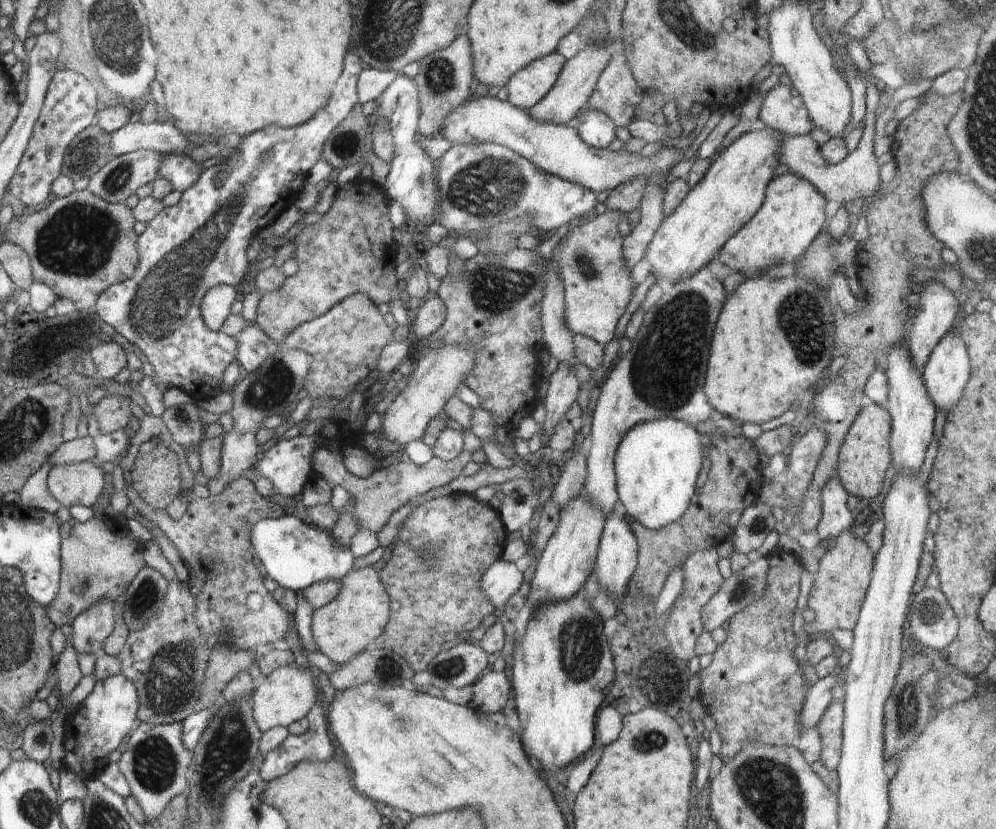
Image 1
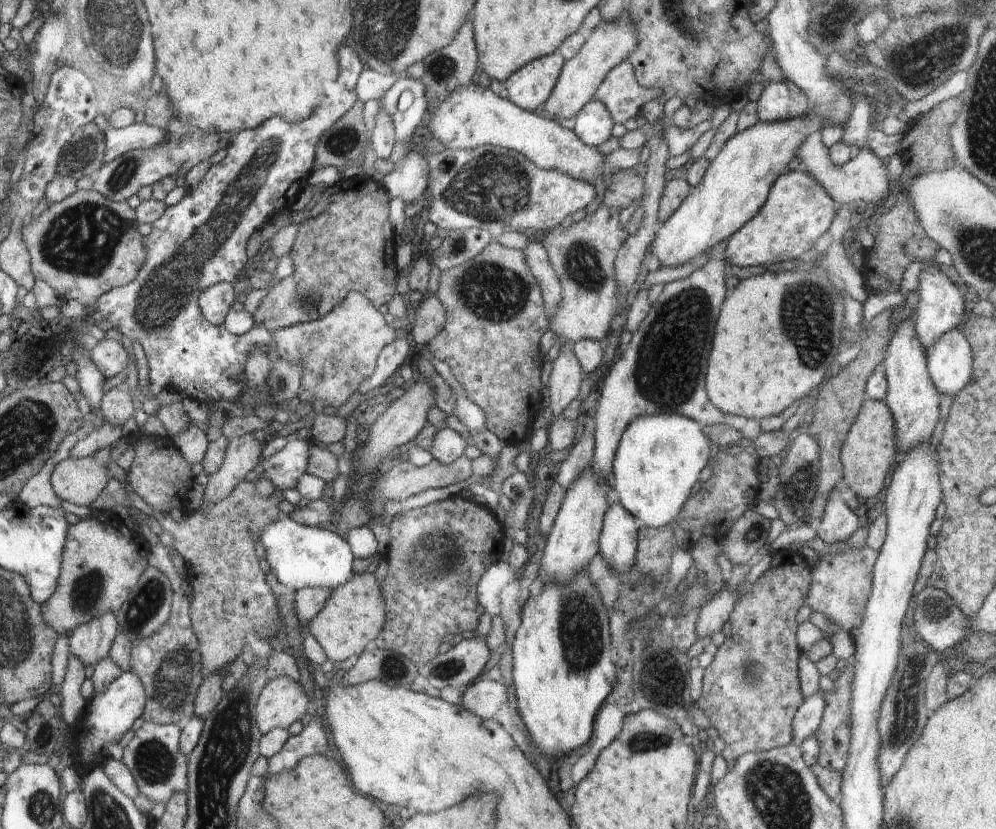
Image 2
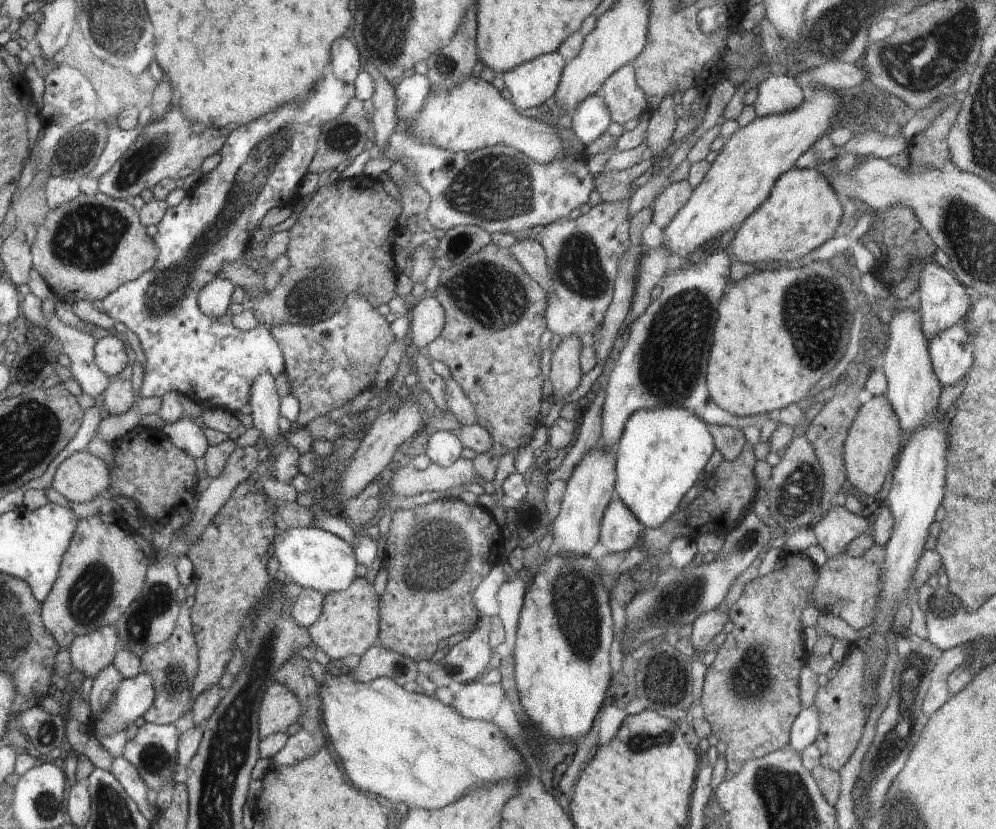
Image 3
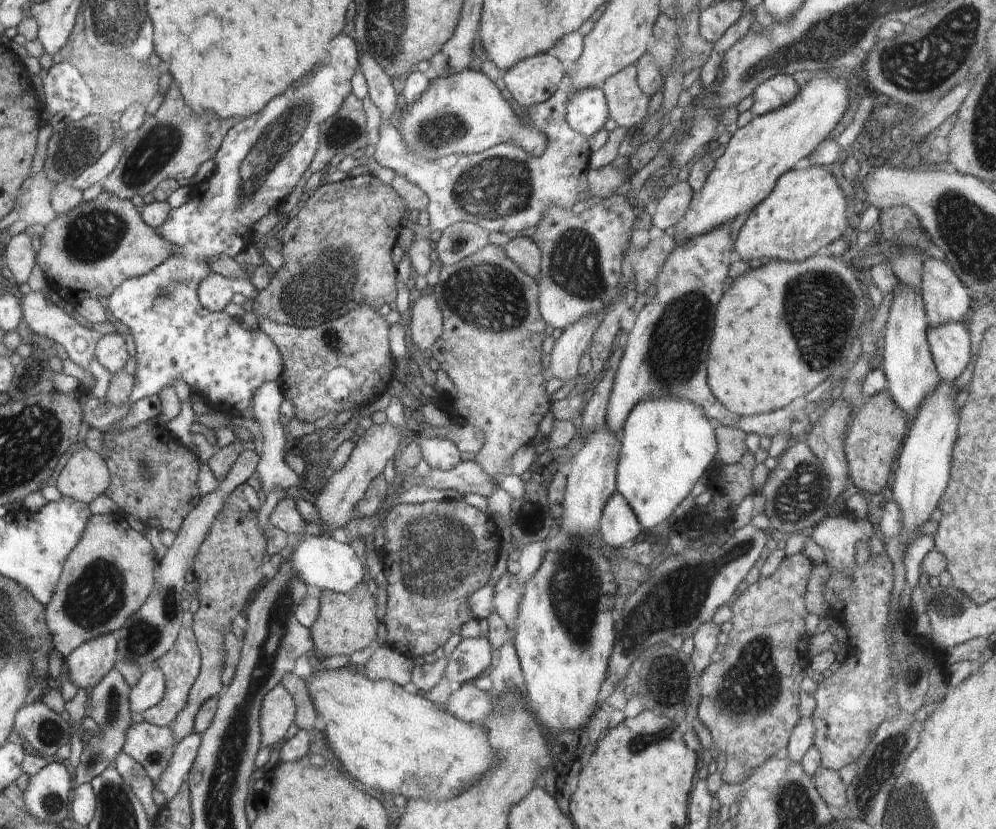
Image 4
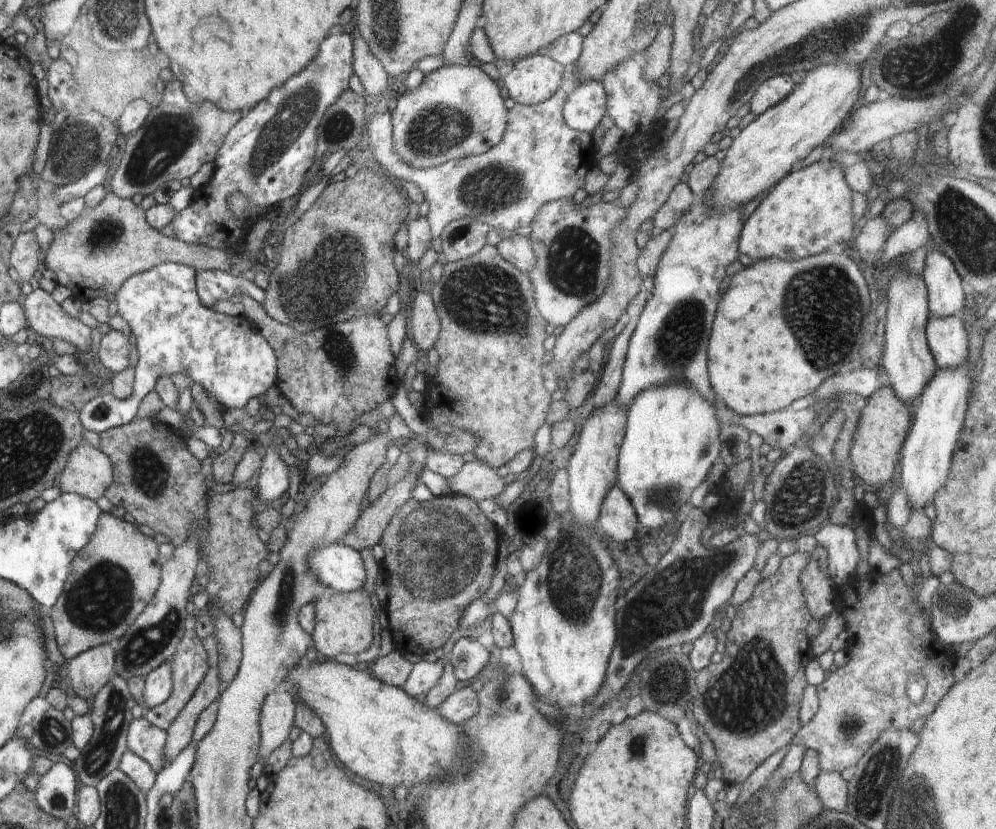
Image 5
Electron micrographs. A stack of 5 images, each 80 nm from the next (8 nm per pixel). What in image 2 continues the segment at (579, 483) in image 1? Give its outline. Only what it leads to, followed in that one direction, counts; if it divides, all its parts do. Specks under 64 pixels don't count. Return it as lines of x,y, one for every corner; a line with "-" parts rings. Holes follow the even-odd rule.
594,418
586,420
582,436
578,442
573,444
572,451
564,460
559,469
557,481
567,491
570,485
583,473
583,470
590,466
593,454
595,453
595,425

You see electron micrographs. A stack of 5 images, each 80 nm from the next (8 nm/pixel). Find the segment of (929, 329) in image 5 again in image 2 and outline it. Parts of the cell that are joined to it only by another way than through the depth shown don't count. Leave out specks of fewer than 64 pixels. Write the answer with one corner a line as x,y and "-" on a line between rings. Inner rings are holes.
961,327
945,332
926,350
927,369
940,396
953,395
970,380
973,352

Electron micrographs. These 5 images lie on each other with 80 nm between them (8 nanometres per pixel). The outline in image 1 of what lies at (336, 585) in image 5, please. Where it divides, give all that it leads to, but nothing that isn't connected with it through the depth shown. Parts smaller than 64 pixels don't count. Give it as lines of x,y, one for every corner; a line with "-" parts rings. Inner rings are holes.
289,512
275,519
262,519
251,530
251,543
258,554
258,565
264,575
278,582
280,587
303,591
310,585
326,581
342,581
351,572
356,557
350,549
341,547
330,532
310,530
302,520

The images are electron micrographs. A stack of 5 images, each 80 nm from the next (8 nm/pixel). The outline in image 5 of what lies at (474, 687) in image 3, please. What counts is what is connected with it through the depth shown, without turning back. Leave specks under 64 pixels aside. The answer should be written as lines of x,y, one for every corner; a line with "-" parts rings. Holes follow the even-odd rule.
470,686
453,692
438,705
436,712
449,723
461,725
473,717
479,709
477,692

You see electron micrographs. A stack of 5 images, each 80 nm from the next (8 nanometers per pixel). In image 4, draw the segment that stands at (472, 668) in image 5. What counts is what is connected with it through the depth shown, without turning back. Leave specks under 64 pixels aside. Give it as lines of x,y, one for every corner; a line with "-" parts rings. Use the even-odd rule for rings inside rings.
486,637
462,639
447,660
444,677
458,684
474,682
490,666
492,650

